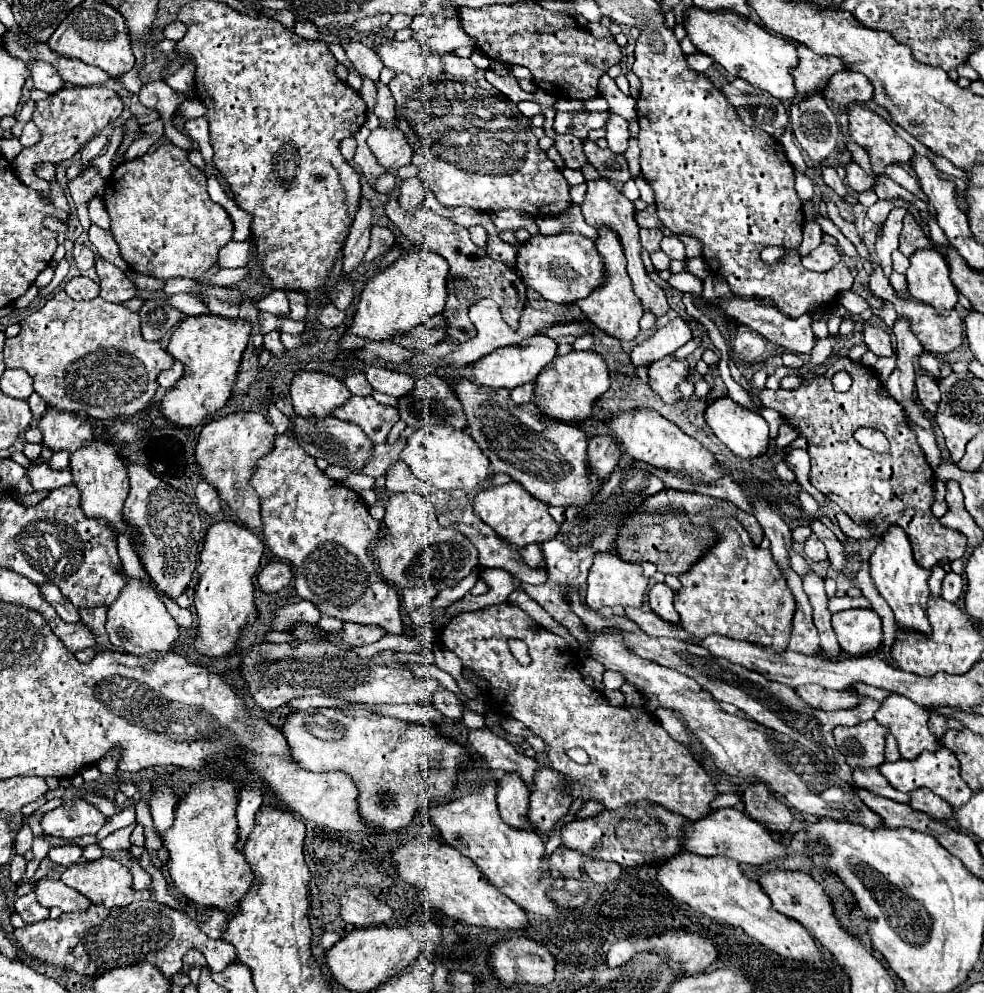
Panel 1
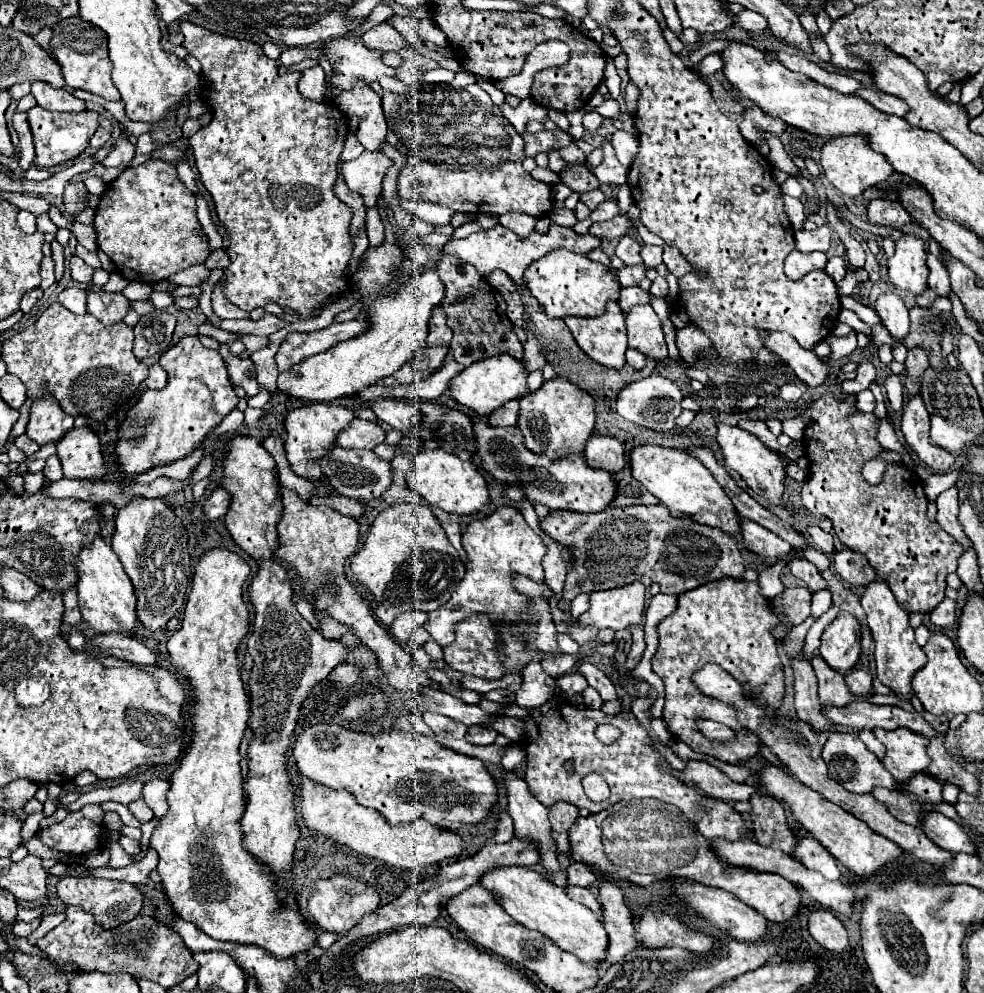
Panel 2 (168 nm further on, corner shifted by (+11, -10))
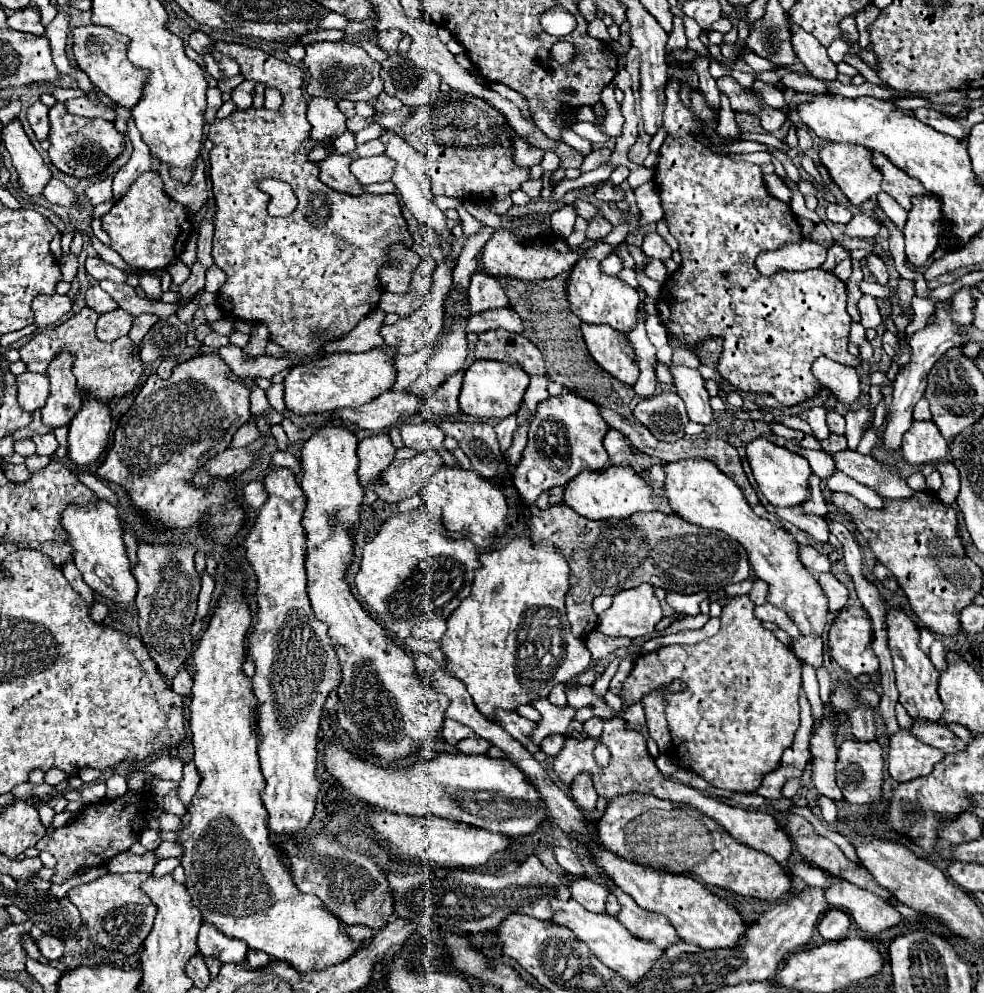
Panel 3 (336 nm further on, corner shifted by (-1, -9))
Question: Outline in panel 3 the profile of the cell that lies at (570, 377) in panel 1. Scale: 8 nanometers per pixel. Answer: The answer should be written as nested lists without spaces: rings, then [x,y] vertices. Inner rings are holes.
[[[564,391],[558,397],[550,397],[540,403],[534,421],[528,429],[528,445],[522,453],[520,465],[514,469],[514,487],[520,497],[534,505],[540,493],[570,483],[580,471],[604,471],[610,467],[608,453],[602,445],[602,439],[608,431],[608,425],[600,417],[598,405],[588,399],[578,397],[572,391]]]

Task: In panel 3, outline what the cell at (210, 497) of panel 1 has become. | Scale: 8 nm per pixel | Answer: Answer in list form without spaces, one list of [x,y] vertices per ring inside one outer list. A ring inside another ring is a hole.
[[[252,481],[244,487],[244,503],[252,509],[260,509],[264,505],[264,501],[268,499],[268,493],[264,491],[264,483],[260,481]]]

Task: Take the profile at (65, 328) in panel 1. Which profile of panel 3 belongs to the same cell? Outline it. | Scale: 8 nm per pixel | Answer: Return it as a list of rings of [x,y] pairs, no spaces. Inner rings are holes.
[[[84,307],[62,325],[34,333],[32,339],[20,347],[20,355],[28,371],[46,373],[46,367],[54,359],[54,355],[66,349],[74,355],[74,375],[78,379],[78,385],[82,385],[88,391],[88,397],[108,403],[116,395],[126,395],[128,391],[132,391],[144,373],[144,365],[138,357],[138,349],[132,347],[132,339],[128,339],[126,335],[112,343],[100,343],[94,331],[96,319],[98,313],[92,311],[90,307]]]

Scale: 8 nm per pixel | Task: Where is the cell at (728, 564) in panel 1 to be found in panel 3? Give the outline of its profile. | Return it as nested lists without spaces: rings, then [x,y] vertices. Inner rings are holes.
[[[740,595],[740,597],[732,597],[728,601],[728,605],[722,609],[722,615],[720,615],[720,621],[722,621],[722,627],[718,631],[718,635],[706,639],[706,641],[700,641],[696,645],[668,645],[668,647],[660,647],[656,651],[650,651],[650,653],[644,653],[642,657],[638,657],[634,661],[634,669],[630,671],[628,679],[622,683],[622,691],[618,693],[620,699],[624,701],[626,707],[634,705],[634,703],[640,703],[644,695],[652,693],[652,691],[658,691],[662,687],[666,687],[670,681],[674,679],[680,679],[686,683],[686,689],[684,691],[678,691],[678,693],[664,693],[664,699],[666,699],[666,721],[668,721],[668,729],[670,729],[670,751],[676,753],[674,757],[670,757],[678,767],[682,769],[688,769],[696,775],[700,775],[704,781],[708,781],[710,785],[714,787],[720,787],[720,789],[728,789],[728,791],[736,791],[736,793],[754,793],[764,775],[776,771],[782,763],[782,753],[792,747],[792,741],[794,741],[794,733],[800,725],[800,707],[798,707],[798,691],[802,687],[802,663],[794,657],[794,653],[784,645],[780,643],[772,631],[766,631],[762,629],[760,621],[754,617],[754,603],[748,599],[748,595]]]

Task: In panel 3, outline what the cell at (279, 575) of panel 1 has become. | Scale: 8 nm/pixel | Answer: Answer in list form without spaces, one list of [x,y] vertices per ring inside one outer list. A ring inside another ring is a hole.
[[[274,469],[264,479],[268,501],[262,505],[260,515],[248,533],[246,559],[254,567],[258,579],[258,619],[254,631],[248,641],[248,653],[256,665],[256,675],[252,677],[252,689],[258,701],[258,755],[260,769],[266,779],[266,787],[260,793],[266,811],[268,811],[268,827],[276,833],[298,833],[302,831],[312,815],[318,795],[318,779],[316,779],[316,755],[318,755],[318,723],[322,705],[332,689],[338,687],[342,679],[342,671],[336,659],[336,653],[326,635],[326,627],[322,621],[314,617],[310,607],[310,599],[306,595],[306,577],[304,577],[304,551],[306,551],[306,535],[302,527],[302,513],[306,507],[306,495],[294,479],[290,469]]]

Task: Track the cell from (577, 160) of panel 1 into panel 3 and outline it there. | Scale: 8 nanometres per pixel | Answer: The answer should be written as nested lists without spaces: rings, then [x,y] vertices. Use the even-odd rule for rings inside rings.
[[[606,181],[606,183],[602,183],[600,187],[598,187],[598,191],[594,193],[594,197],[596,199],[600,199],[600,201],[606,201],[606,203],[610,203],[610,201],[624,201],[626,197],[624,197],[624,193],[622,193],[622,189],[620,187],[612,187],[612,183],[610,181]]]

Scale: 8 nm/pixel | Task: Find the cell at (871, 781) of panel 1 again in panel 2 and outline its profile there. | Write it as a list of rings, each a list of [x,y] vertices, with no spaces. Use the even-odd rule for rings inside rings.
[[[874,788],[870,794],[876,796],[876,800],[884,804],[892,812],[892,816],[898,818],[900,822],[914,824],[914,826],[918,824],[918,814],[922,812],[922,806],[916,800],[894,790],[886,790],[886,788]]]

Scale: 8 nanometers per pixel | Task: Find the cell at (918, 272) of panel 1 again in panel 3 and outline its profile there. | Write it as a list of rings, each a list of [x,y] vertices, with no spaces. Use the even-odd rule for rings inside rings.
[[[922,195],[912,199],[908,221],[904,225],[906,235],[906,259],[914,267],[926,267],[930,255],[938,247],[942,231],[940,223],[940,199],[936,195]]]

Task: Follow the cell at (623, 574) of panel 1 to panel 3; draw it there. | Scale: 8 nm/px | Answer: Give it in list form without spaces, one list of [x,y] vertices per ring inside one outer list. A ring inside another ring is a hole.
[[[640,585],[614,595],[612,607],[598,615],[598,631],[612,637],[624,635],[636,639],[652,633],[660,619],[662,609],[654,597],[654,587]]]

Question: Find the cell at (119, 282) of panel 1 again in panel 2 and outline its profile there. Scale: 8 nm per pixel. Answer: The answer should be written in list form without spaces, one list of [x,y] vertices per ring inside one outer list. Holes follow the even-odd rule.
[[[88,288],[86,298],[88,298],[88,314],[96,316],[102,324],[116,324],[130,310],[130,300],[124,294]]]

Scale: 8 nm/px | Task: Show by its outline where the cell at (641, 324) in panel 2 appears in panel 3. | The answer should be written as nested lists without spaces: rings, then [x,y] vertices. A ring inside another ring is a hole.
[[[670,365],[668,367],[674,375],[676,393],[686,403],[688,419],[694,423],[708,425],[712,421],[712,409],[710,409],[710,395],[704,387],[704,379],[698,373],[698,369],[690,369],[684,365]]]

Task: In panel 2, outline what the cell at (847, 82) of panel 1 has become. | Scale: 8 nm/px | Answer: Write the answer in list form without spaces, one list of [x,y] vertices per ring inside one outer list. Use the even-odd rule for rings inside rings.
[[[860,88],[856,94],[862,96],[868,104],[872,104],[880,112],[896,114],[896,116],[904,116],[904,112],[908,112],[908,104],[904,104],[902,100],[896,100],[896,96],[888,96],[872,88]]]

